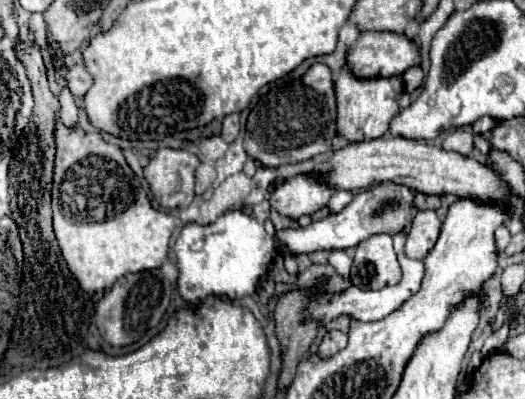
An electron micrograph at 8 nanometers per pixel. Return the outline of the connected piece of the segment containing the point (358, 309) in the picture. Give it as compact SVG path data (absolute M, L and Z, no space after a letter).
M399 232L393 236L394 250L398 255L398 262L401 270L403 270L403 278L399 284L395 286L385 286L383 290L361 290L357 286L351 286L347 288L345 292L335 292L335 294L323 294L321 298L315 298L311 304L309 304L309 314L321 322L329 322L333 318L337 318L339 314L345 314L345 316L353 316L357 320L381 320L385 318L387 314L395 312L405 300L409 300L421 286L421 280L423 280L423 274L425 274L425 264L423 260L409 260L405 254L403 254L403 245L406 240L406 233Z

